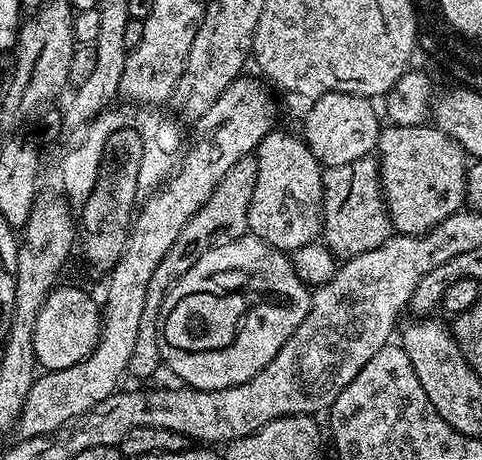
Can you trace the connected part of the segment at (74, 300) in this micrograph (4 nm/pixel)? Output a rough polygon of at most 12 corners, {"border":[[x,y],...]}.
{"border":[[54,286],[35,317],[38,368],[82,363],[101,336],[99,303]]}

